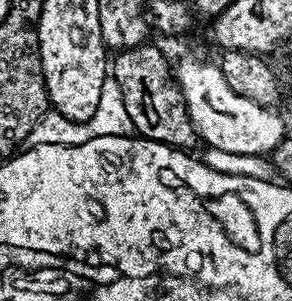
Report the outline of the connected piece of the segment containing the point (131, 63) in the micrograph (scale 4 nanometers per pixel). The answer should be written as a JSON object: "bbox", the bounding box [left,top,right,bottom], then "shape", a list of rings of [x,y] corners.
{"bbox":[110,42,198,150],"shape":[[[145,42],[137,48],[117,51],[110,64],[110,76],[118,82],[118,90],[122,90],[122,102],[126,102],[133,129],[143,139],[169,144],[181,150],[192,150],[198,144],[196,127],[186,110],[173,65],[168,65],[162,49],[155,48],[152,42]]]}

